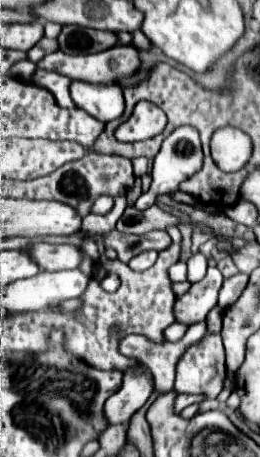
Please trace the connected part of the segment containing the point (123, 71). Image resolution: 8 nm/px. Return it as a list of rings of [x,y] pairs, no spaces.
[[[116,45],[108,51],[100,51],[100,53],[94,53],[94,55],[66,55],[64,51],[54,51],[46,57],[42,57],[38,65],[42,69],[60,71],[62,75],[68,75],[74,81],[86,81],[86,83],[96,83],[96,85],[120,83],[120,81],[132,77],[142,67],[140,53],[134,45]]]

